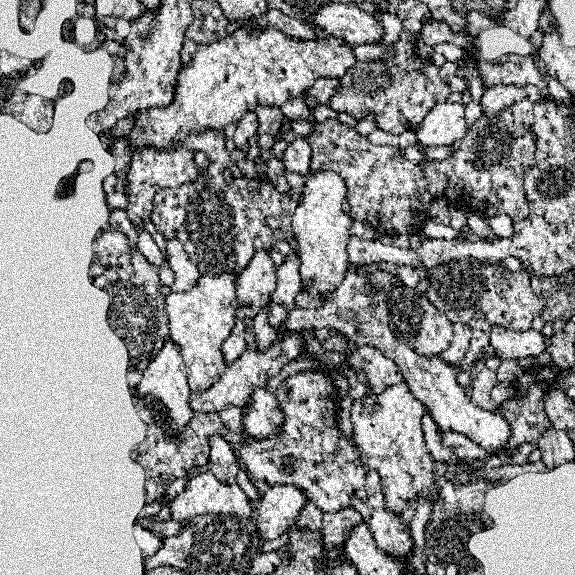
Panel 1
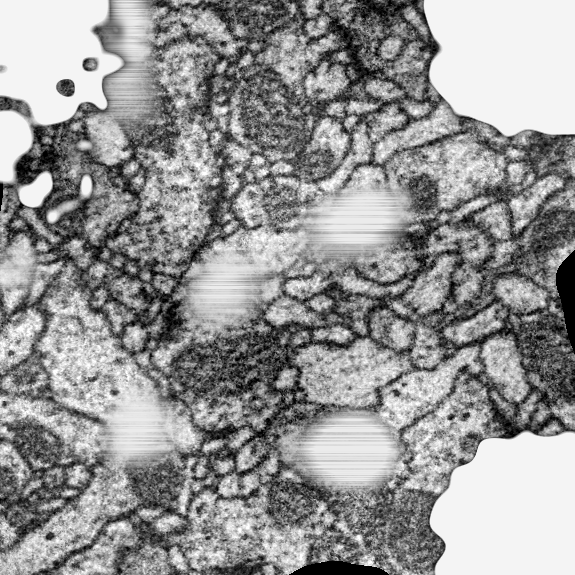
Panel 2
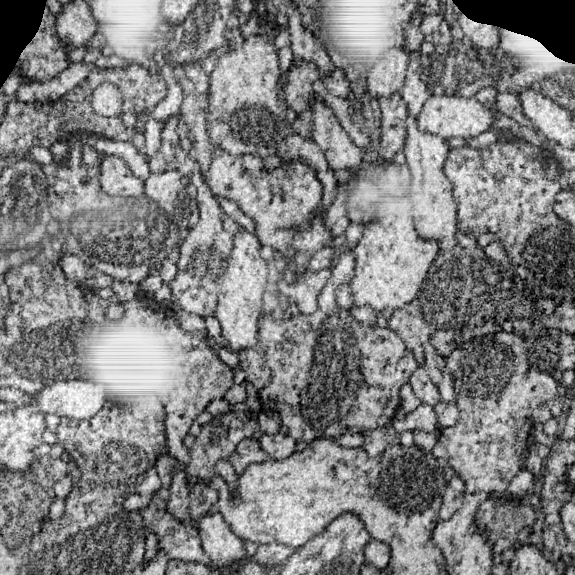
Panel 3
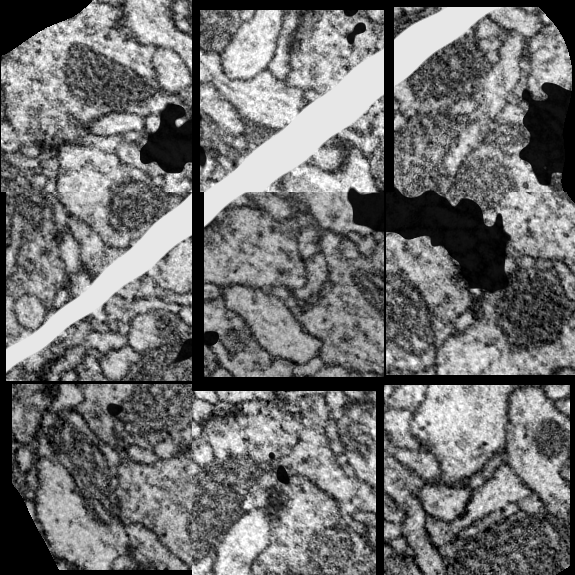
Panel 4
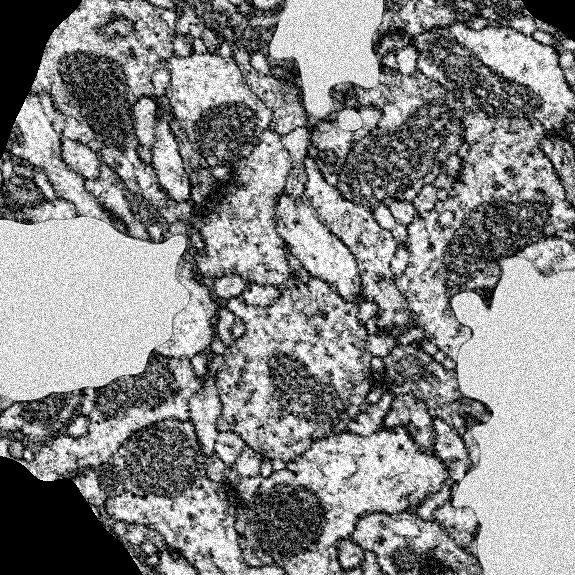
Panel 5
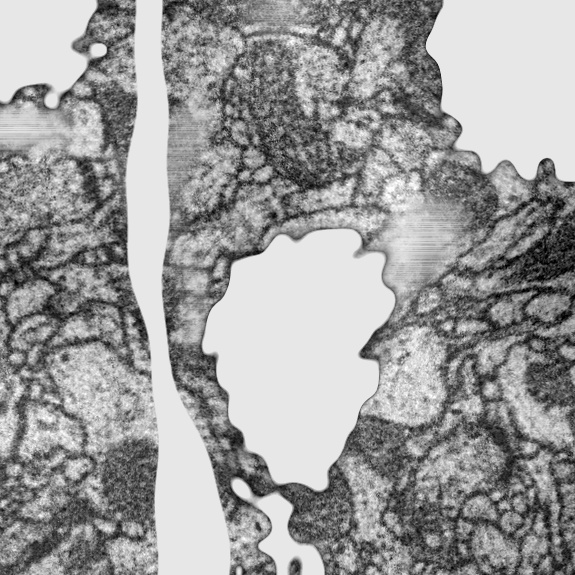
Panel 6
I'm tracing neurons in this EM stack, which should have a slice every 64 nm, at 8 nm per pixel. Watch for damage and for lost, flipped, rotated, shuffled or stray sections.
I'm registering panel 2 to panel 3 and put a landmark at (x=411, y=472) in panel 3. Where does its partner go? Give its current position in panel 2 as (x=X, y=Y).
(x=165, y=474)

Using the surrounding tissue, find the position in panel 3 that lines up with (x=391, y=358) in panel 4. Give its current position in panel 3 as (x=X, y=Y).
(x=285, y=410)

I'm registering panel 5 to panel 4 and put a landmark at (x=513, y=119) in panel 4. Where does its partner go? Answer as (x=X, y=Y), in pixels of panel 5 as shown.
(x=89, y=485)

